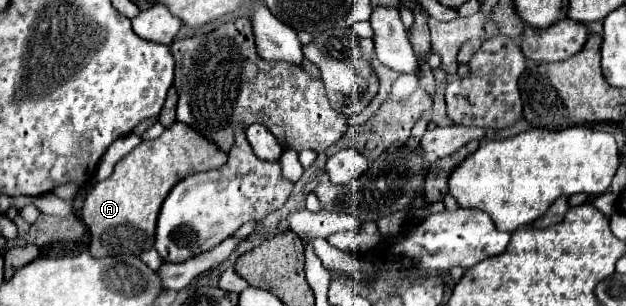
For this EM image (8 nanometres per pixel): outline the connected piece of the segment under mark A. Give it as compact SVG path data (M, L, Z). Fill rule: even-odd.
M173 122L155 140L143 140L117 162L111 178L97 182L85 198L81 218L91 234L89 252L99 258L117 254L139 256L153 248L157 214L171 188L187 174L219 168L225 162L227 152L183 122Z

